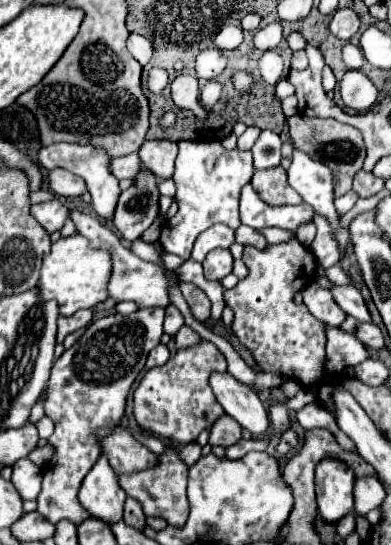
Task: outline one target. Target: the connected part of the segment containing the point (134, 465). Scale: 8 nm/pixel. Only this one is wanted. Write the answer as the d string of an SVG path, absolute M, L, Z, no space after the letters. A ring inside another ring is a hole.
M115 426L103 440L99 440L101 454L109 458L115 472L133 472L157 464L157 456L149 452L141 442L137 442L125 428Z

